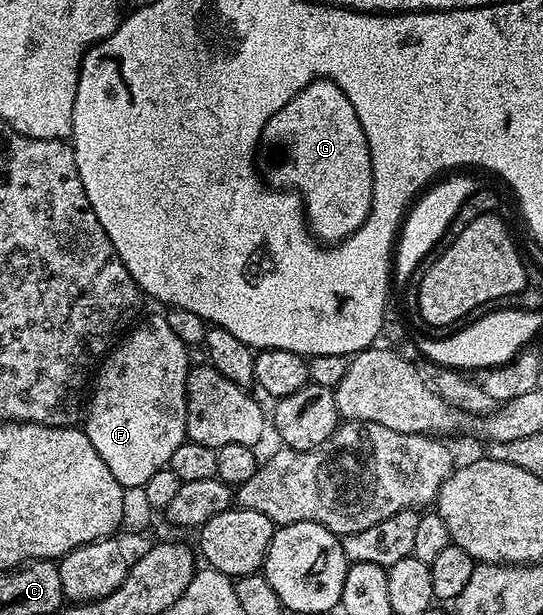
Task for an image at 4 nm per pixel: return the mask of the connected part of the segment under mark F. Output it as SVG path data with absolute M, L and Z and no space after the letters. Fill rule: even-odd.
M163 315L139 324L109 351L99 365L86 400L86 415L82 420L82 431L90 438L94 450L98 450L102 462L110 466L110 474L114 474L123 488L143 488L156 471L167 469L170 454L184 444L188 435L186 382L190 371L189 345L184 344L174 330L170 330L170 322Z

